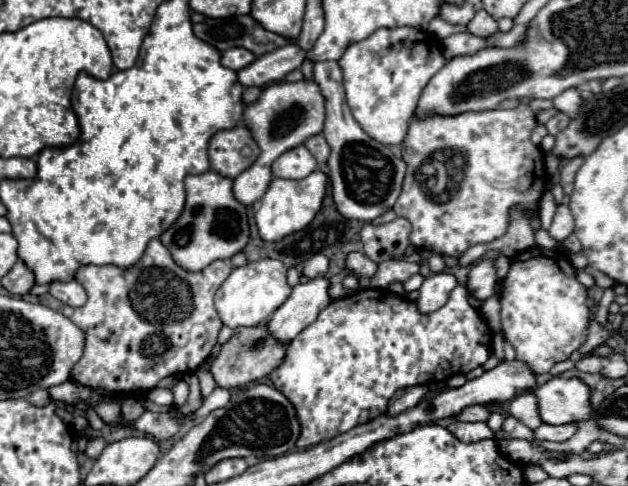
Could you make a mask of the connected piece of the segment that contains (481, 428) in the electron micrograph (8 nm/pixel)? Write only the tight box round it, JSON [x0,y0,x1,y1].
[447,420,495,442]

